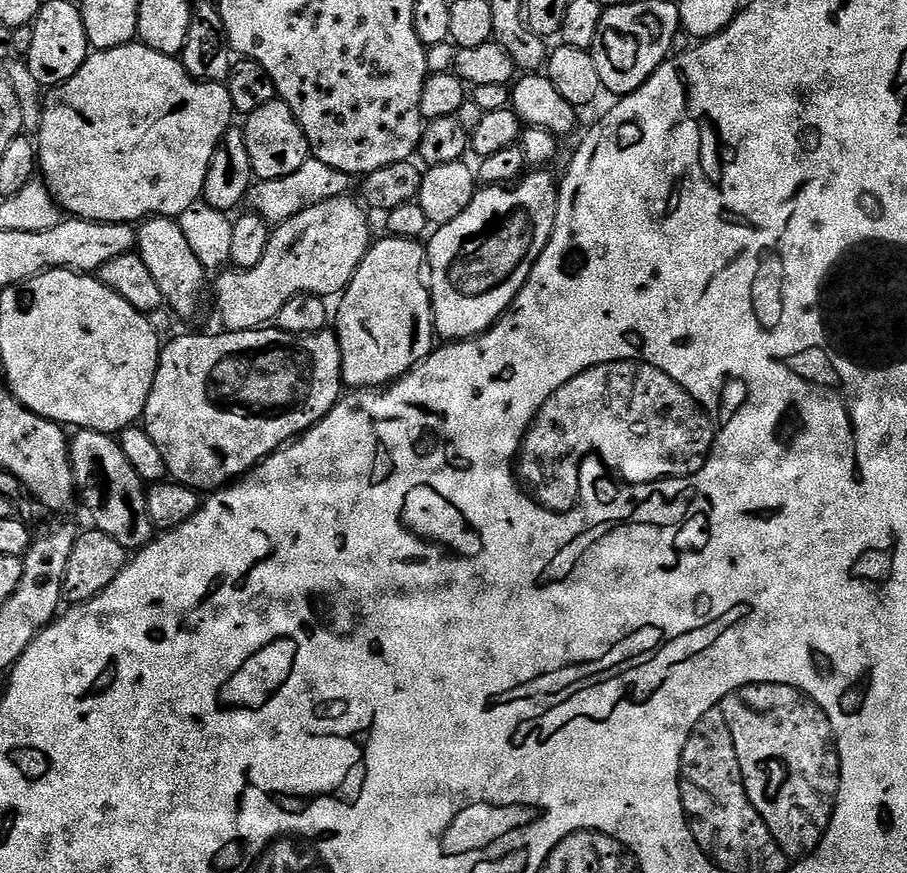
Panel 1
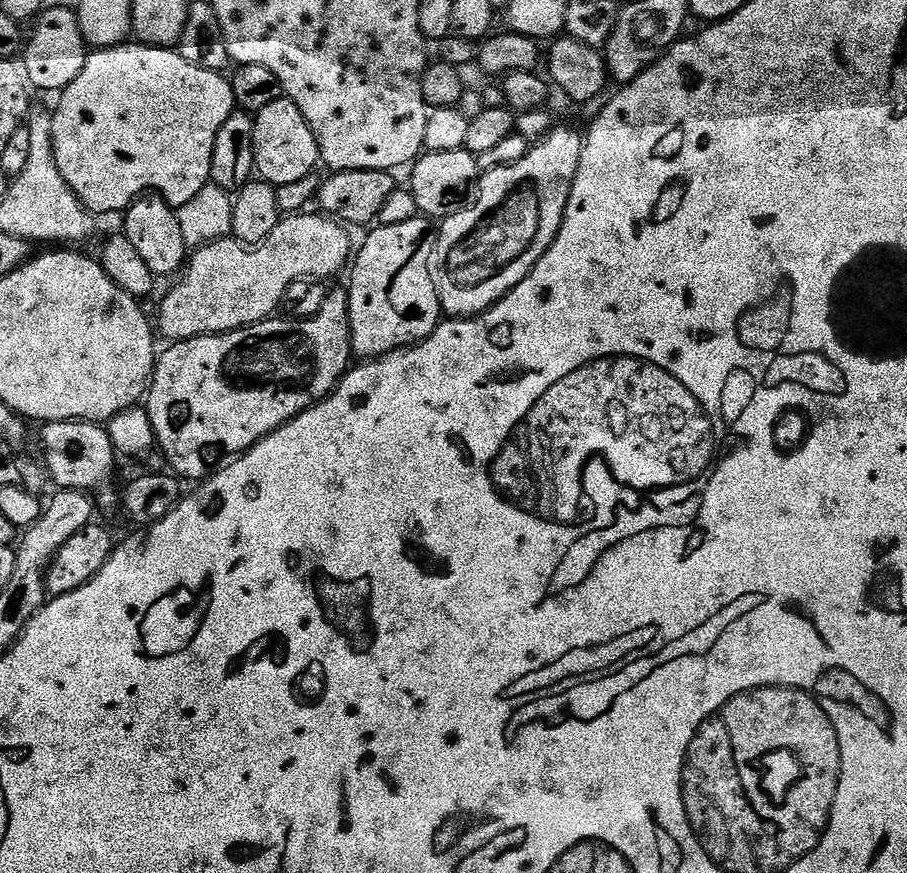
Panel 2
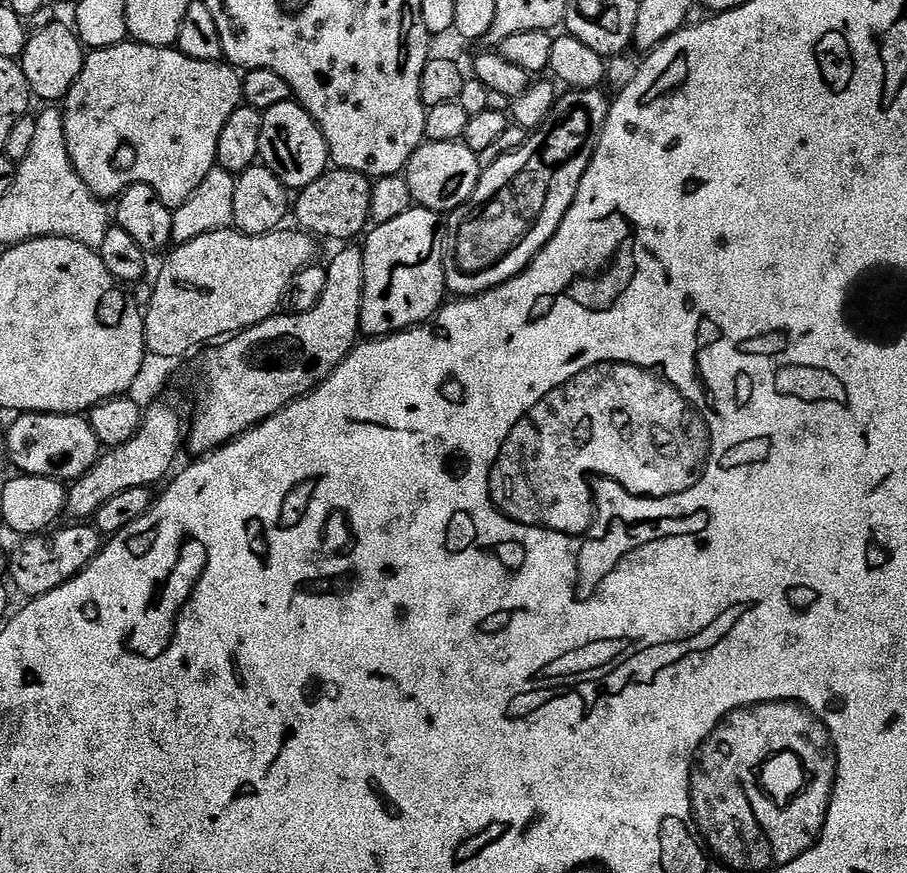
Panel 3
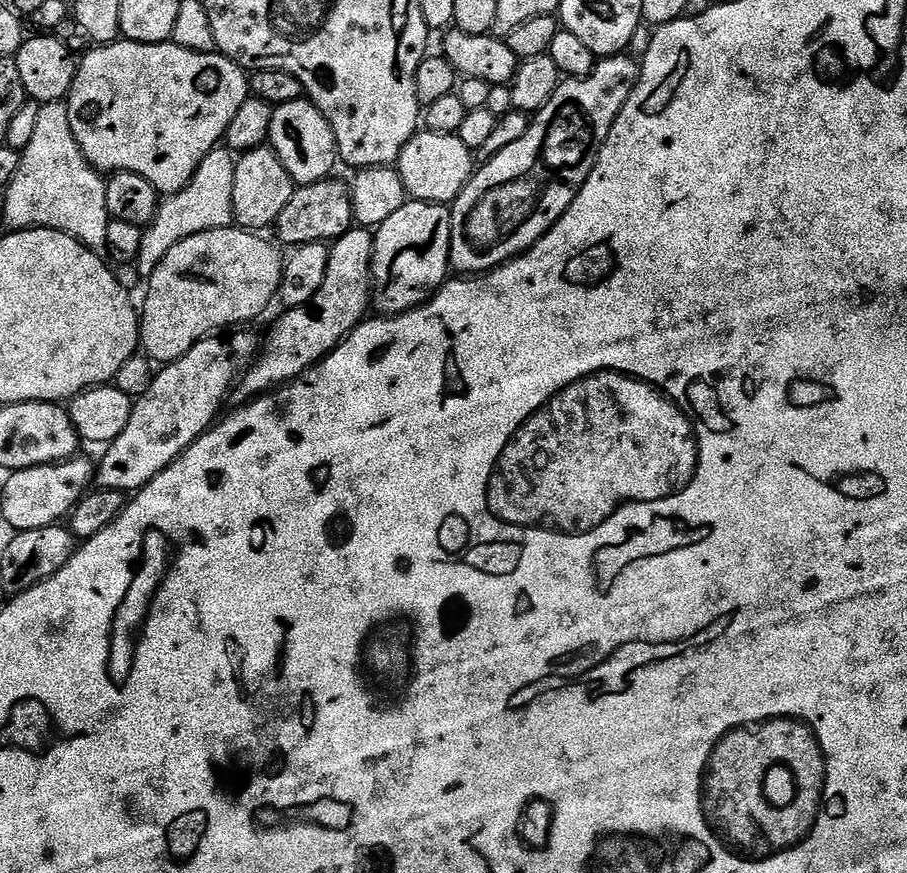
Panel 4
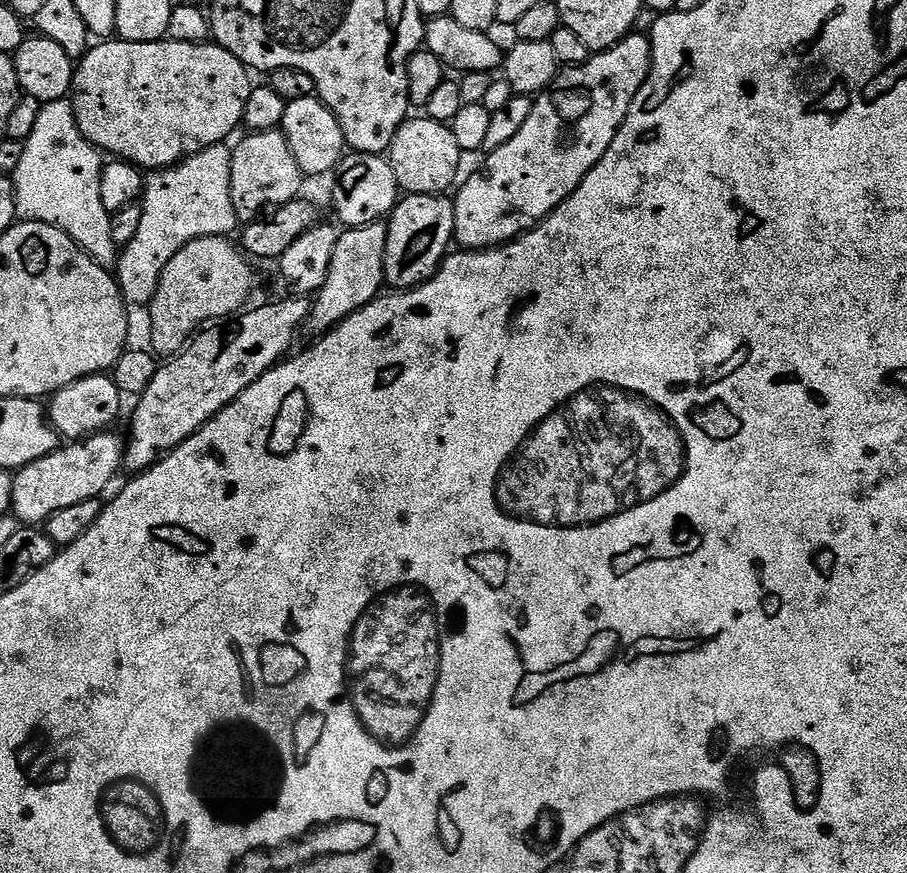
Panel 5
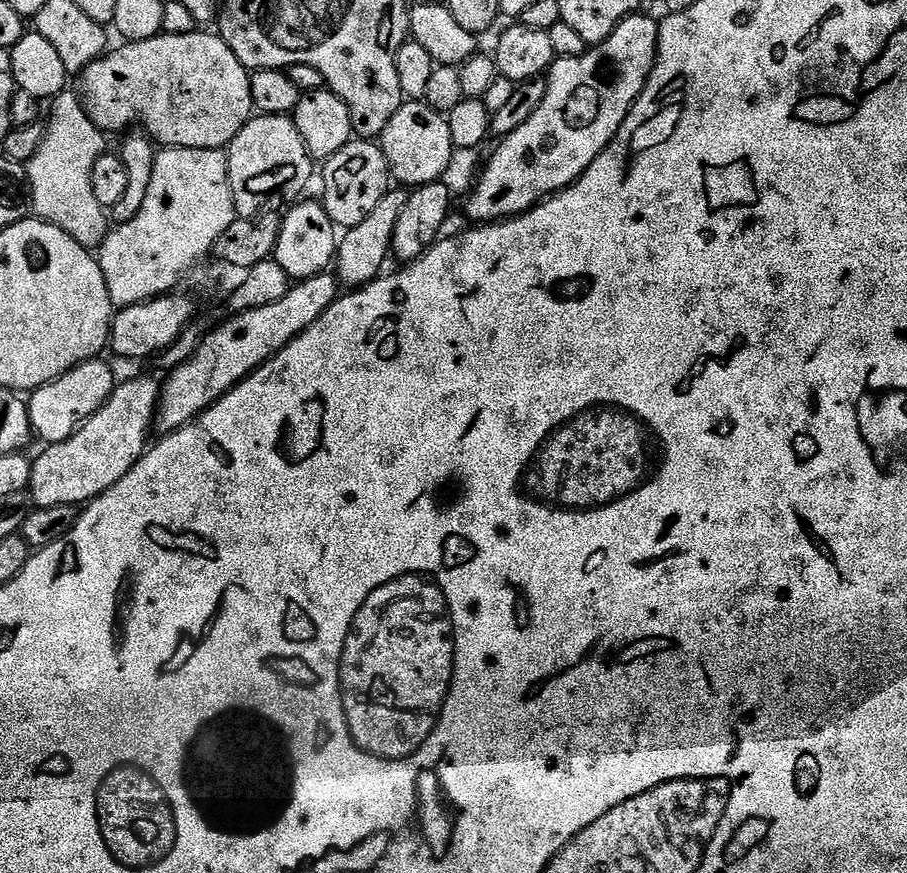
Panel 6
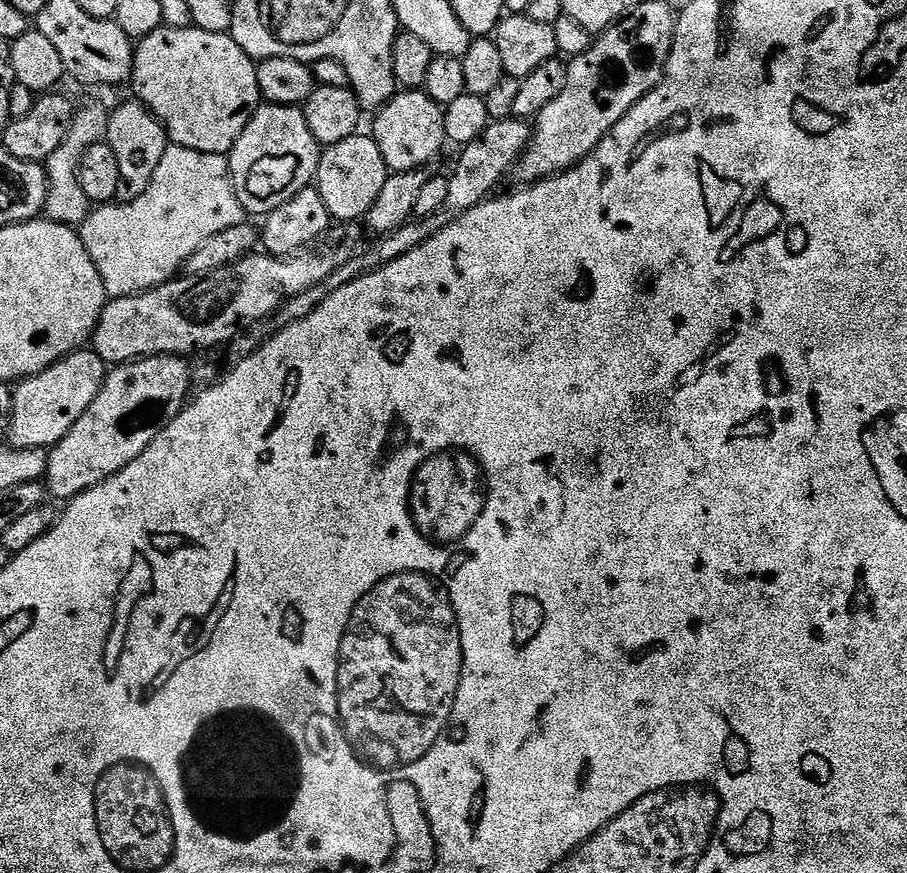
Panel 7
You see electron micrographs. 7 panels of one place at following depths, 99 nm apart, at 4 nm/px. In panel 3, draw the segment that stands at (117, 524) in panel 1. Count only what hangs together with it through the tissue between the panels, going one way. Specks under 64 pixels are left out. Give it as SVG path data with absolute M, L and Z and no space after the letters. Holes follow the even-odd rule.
M25 412L17 415L12 425L6 428L8 433L8 459L17 473L25 476L54 478L61 482L71 482L82 478L89 468L95 466L102 455L102 446L92 429L91 419L70 412Z

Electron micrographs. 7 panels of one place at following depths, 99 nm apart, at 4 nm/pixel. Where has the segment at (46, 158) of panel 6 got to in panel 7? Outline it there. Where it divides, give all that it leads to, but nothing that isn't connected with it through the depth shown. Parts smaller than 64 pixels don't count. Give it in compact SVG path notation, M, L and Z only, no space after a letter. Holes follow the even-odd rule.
M88 100L75 109L72 128L68 136L46 162L48 173L48 197L44 203L47 219L56 220L59 224L79 226L88 217L90 205L86 194L82 194L82 182L78 182L78 166L82 162L82 154L90 146L101 143L108 135L109 105L99 104L96 100Z

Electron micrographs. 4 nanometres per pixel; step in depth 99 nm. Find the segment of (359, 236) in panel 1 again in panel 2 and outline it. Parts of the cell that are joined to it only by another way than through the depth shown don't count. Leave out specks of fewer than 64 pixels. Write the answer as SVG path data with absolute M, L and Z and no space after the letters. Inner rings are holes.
M288 214L281 219L278 226L274 226L274 234L270 234L270 238L266 238L266 242L255 246L245 246L235 238L229 238L226 240L216 240L213 244L205 244L203 248L195 249L191 253L190 259L187 261L186 267L179 273L176 285L169 290L165 295L163 294L160 301L160 314L158 317L158 332L168 339L168 342L179 342L181 340L189 340L195 336L219 336L225 332L236 332L240 328L248 328L252 324L261 324L263 320L269 319L273 315L272 312L281 307L284 303L284 295L286 290L294 282L299 280L318 280L321 282L327 281L327 276L336 276L340 271L345 268L349 263L350 257L354 252L354 244L348 241L349 229L345 227L343 223L339 223L336 220L329 218L324 214L317 214L318 216L306 216L307 214Z

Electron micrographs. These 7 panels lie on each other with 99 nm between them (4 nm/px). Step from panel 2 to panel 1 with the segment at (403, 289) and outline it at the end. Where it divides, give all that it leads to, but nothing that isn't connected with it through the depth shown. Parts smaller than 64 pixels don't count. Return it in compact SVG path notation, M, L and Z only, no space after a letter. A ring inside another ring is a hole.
M389 235L388 240L377 239L369 248L366 258L362 258L362 262L358 266L358 270L354 274L352 281L348 283L348 287L344 289L339 297L340 309L334 312L334 331L338 342L340 343L340 353L342 354L342 378L344 384L349 389L359 390L361 388L378 388L381 389L389 384L396 383L401 376L411 372L417 368L426 357L433 352L434 343L434 325L432 323L432 294L429 285L426 283L426 248L420 240L407 240L401 236Z

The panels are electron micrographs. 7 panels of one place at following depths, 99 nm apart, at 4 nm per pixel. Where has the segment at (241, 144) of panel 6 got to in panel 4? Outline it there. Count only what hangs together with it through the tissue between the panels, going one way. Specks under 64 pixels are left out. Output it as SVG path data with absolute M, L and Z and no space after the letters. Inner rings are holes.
M271 147L255 148L243 153L237 159L234 170L232 214L235 223L257 234L263 233L263 228L271 229L296 189L297 185L292 183L290 174L286 174L286 166L282 166L278 154Z

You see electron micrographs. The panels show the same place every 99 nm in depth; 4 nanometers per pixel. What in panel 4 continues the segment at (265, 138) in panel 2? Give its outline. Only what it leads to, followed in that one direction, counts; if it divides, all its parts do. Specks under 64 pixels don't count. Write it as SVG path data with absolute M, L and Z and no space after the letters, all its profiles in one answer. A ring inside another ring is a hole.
M301 98L294 102L286 102L285 104L278 104L273 107L272 117L270 118L268 144L272 151L278 154L282 166L286 166L286 174L290 174L292 183L297 186L329 179L329 177L333 175L332 167L338 164L334 130L330 130L330 122L326 122L324 115L321 114L321 112L312 105L312 101L307 98Z

